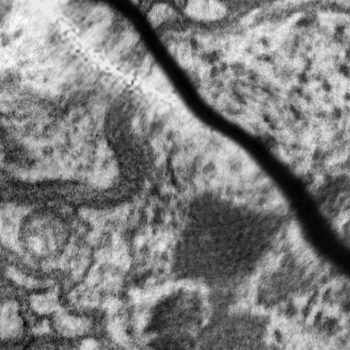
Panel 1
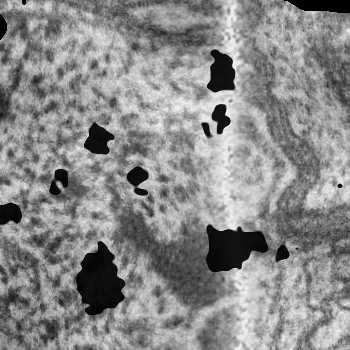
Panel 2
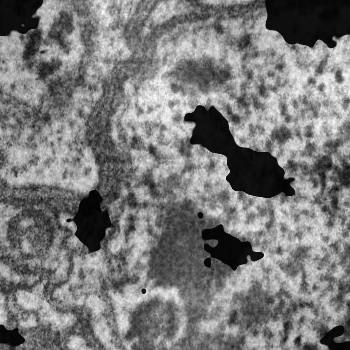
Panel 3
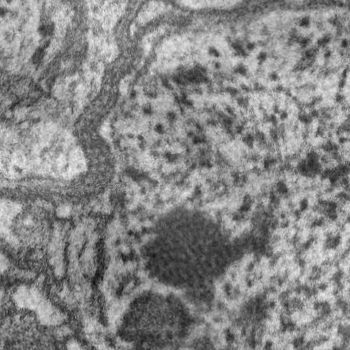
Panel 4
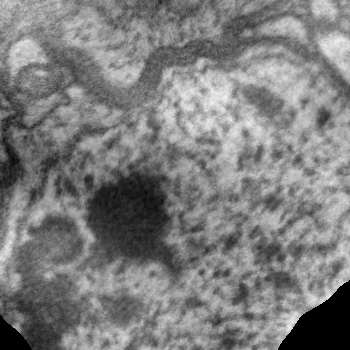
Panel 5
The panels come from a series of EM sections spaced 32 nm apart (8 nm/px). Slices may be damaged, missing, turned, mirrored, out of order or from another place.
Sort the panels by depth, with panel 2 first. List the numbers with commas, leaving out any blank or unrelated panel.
2, 4, 5, 3, 1

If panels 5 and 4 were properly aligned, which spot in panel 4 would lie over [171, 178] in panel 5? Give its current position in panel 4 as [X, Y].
[191, 196]

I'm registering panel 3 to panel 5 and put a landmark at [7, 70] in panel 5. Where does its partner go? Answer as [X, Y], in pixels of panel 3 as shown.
[0, 245]

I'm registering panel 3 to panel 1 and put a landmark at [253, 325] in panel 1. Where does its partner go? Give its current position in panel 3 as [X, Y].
[227, 345]

